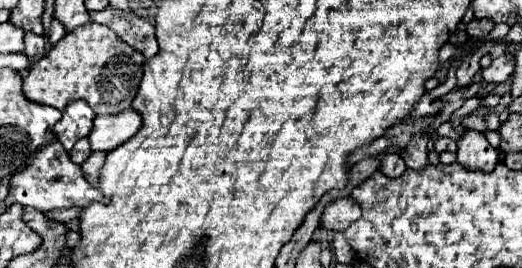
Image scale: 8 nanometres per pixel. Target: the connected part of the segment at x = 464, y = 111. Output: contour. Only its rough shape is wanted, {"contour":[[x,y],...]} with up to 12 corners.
{"contour":[[476,95],[451,115],[453,121],[463,118],[475,111],[480,104]]}

